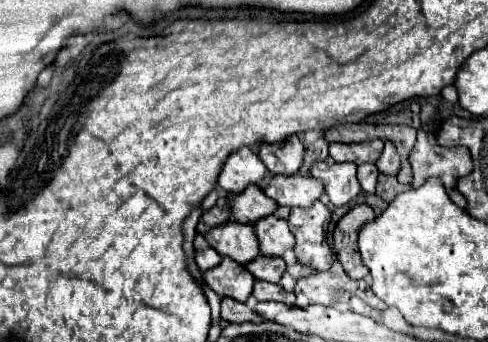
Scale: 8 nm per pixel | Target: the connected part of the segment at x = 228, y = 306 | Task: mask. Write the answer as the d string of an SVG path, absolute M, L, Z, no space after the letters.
M224 296L222 298L222 320L234 322L234 324L242 324L242 322L258 324L258 322L262 322L262 316L258 316L250 306Z

